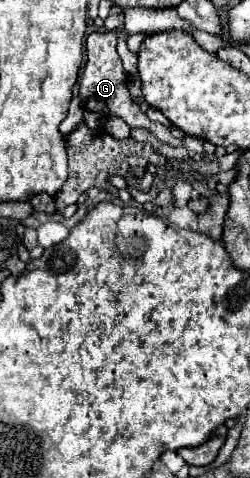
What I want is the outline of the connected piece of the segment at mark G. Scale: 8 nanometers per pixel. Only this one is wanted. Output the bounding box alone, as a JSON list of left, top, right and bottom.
[80,32,182,146]

